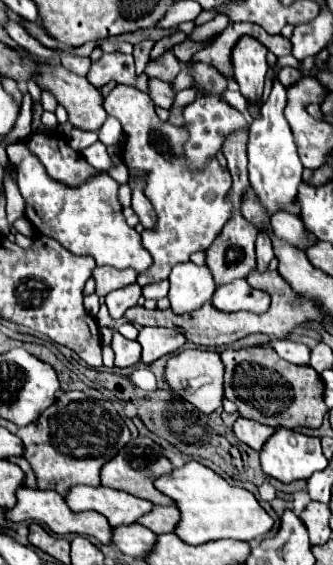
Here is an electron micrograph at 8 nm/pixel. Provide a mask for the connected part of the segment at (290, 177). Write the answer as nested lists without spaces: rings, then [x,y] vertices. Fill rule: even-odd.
[[[273,79],[273,89],[269,99],[261,105],[259,117],[253,119],[249,127],[249,143],[247,143],[247,157],[249,157],[249,181],[257,195],[257,201],[265,209],[265,213],[271,217],[279,211],[283,211],[289,203],[295,201],[297,187],[301,183],[303,163],[297,155],[297,147],[289,129],[287,119],[283,117],[283,109],[287,103],[285,87],[279,83],[279,79]]]

